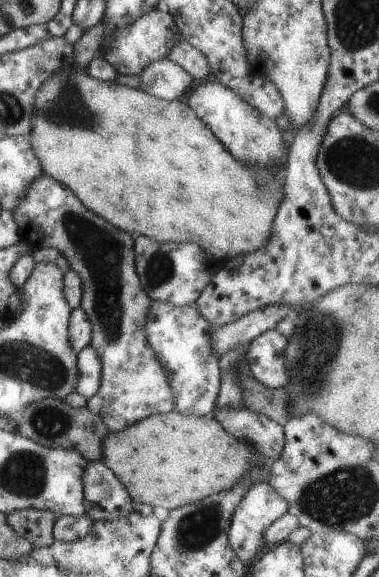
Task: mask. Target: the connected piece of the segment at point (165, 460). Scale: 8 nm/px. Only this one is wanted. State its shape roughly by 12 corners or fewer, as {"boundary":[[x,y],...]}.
{"boundary":[[210,415],[110,433],[102,460],[169,512],[267,462]]}

